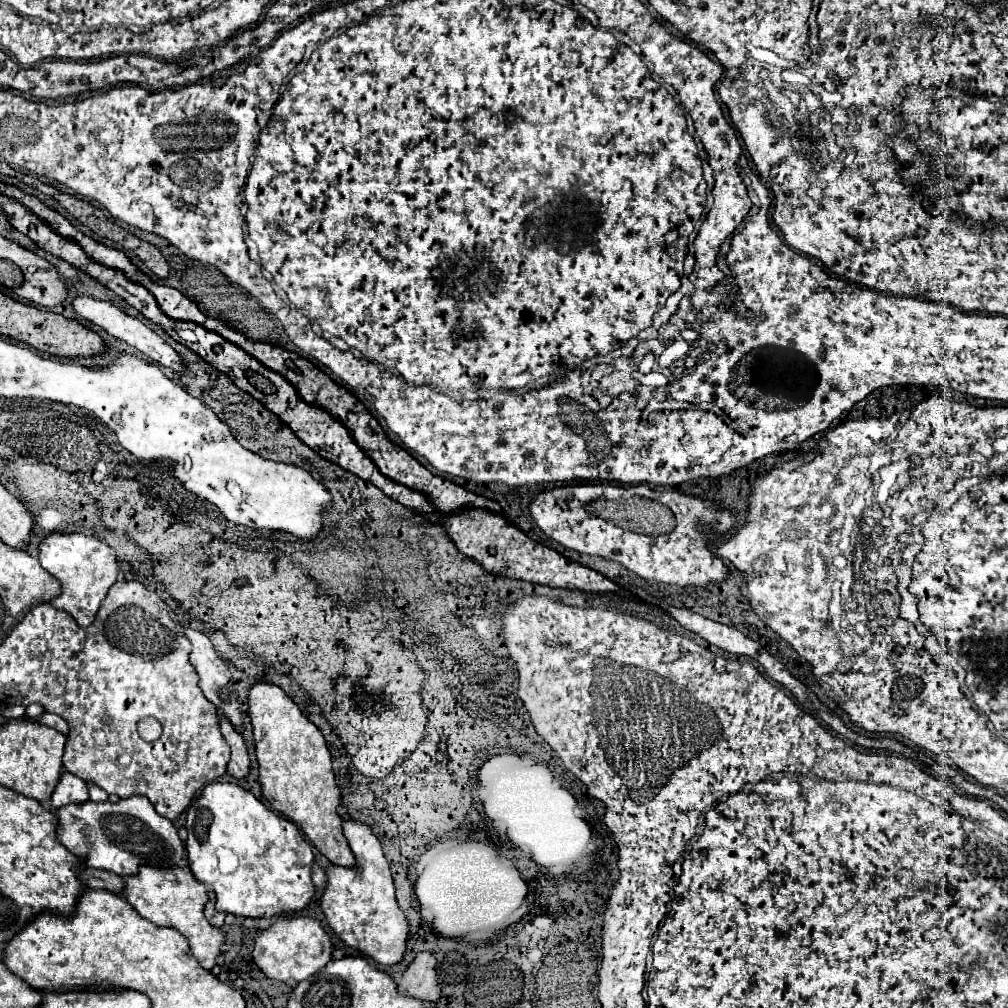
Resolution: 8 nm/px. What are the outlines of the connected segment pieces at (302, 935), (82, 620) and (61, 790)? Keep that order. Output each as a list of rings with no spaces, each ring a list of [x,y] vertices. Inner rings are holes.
[[[278,916],[270,928],[258,930],[254,936],[252,958],[256,966],[272,980],[300,982],[316,974],[332,960],[332,942],[326,930],[314,918],[306,916]]]
[[[50,532],[40,542],[38,552],[40,564],[50,572],[54,578],[60,580],[62,592],[50,600],[50,604],[58,610],[68,612],[80,626],[88,626],[94,622],[94,616],[104,600],[108,588],[118,578],[118,562],[114,550],[100,542],[98,538],[80,534],[80,532]]]
[[[62,772],[56,790],[50,798],[50,804],[54,808],[60,808],[64,804],[80,804],[88,800],[88,790],[86,790],[86,782],[80,780],[78,776],[72,776],[70,772]]]

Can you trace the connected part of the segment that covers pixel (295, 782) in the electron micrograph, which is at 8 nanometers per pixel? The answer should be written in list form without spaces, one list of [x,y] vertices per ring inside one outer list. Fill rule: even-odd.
[[[258,678],[248,690],[248,716],[258,758],[258,782],[270,806],[292,820],[332,864],[352,866],[354,856],[342,834],[338,814],[340,788],[334,782],[332,758],[320,730],[284,694],[284,690]]]

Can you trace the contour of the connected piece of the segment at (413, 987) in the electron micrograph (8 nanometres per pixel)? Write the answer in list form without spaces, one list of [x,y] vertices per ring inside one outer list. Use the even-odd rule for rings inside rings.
[[[418,952],[412,964],[402,972],[398,982],[398,992],[402,996],[412,996],[426,1002],[436,1002],[440,998],[440,986],[436,984],[436,960],[430,952]]]

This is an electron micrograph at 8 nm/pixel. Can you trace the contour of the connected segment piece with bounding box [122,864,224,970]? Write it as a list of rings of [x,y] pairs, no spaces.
[[[140,866],[136,876],[124,876],[122,896],[130,902],[142,918],[148,918],[156,926],[168,926],[186,936],[192,956],[200,962],[202,968],[210,970],[216,964],[220,946],[224,942],[224,932],[204,918],[204,904],[208,902],[208,890],[202,882],[194,880],[188,868],[156,868]]]

